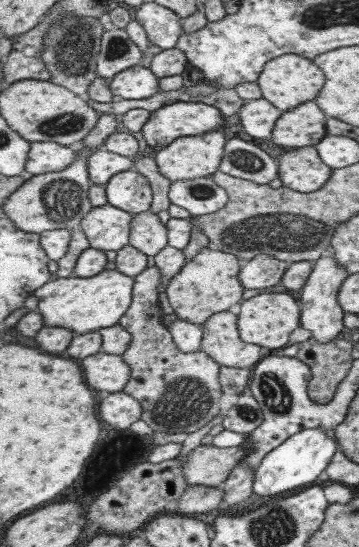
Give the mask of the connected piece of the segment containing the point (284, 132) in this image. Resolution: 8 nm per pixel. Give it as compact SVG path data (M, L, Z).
M314 101L300 103L281 112L274 122L270 139L280 147L306 147L318 143L325 133L326 116Z

